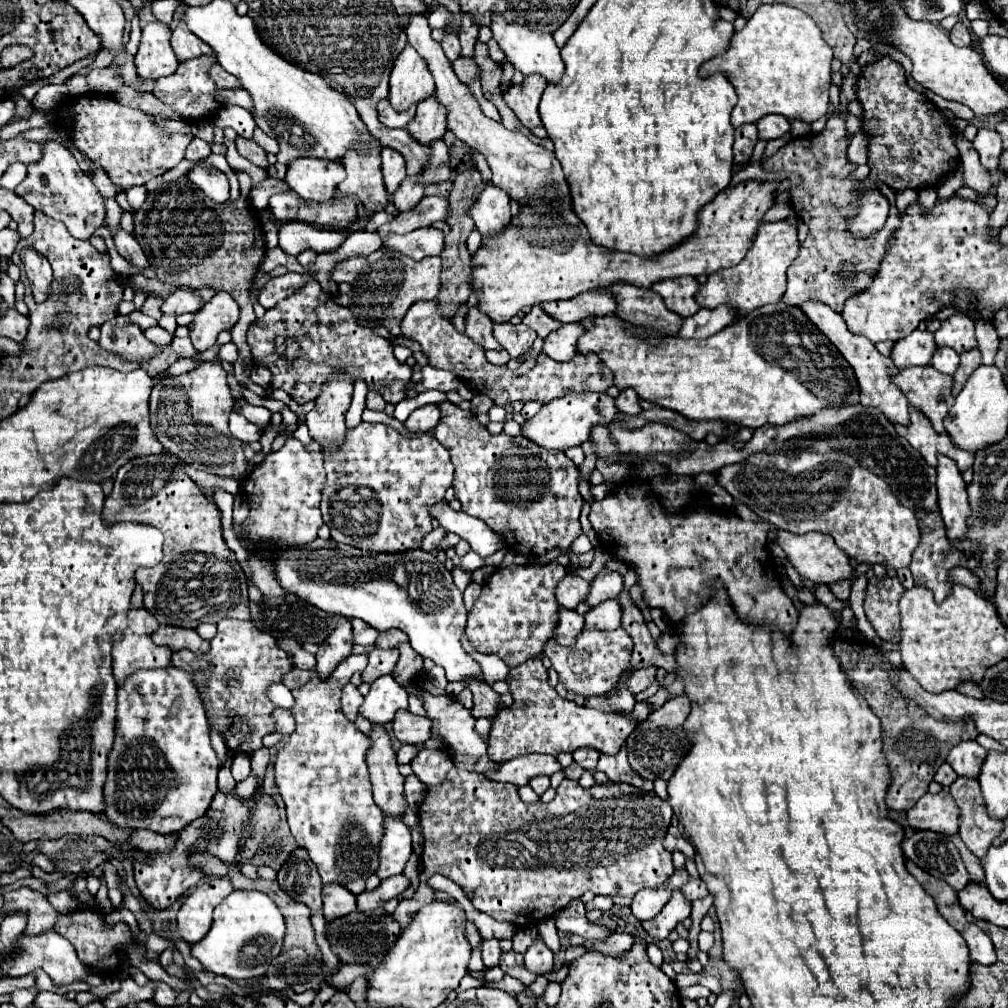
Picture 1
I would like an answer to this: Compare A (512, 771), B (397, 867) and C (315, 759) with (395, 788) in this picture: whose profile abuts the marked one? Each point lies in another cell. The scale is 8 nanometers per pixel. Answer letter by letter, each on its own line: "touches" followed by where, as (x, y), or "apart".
A: apart
B: touches (392, 817)
C: touches (370, 779)

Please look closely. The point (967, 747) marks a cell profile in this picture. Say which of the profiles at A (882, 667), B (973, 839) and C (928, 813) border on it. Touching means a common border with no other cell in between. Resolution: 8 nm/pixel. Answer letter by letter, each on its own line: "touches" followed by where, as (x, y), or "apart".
A: touches (951, 748)
B: touches (968, 777)
C: apart

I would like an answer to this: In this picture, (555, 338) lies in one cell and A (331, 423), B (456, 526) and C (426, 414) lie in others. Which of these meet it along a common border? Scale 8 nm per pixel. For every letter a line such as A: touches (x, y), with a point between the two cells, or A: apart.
A: apart
B: apart
C: apart

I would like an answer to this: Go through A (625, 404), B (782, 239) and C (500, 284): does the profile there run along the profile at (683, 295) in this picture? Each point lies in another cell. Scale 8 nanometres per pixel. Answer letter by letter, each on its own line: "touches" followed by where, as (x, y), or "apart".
A: apart
B: touches (696, 299)
C: touches (673, 278)

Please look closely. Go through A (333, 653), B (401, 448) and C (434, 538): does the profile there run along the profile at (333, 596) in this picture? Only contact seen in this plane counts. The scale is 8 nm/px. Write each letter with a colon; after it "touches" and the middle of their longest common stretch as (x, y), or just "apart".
A: touches (342, 616)
B: touches (371, 550)
C: touches (424, 550)

